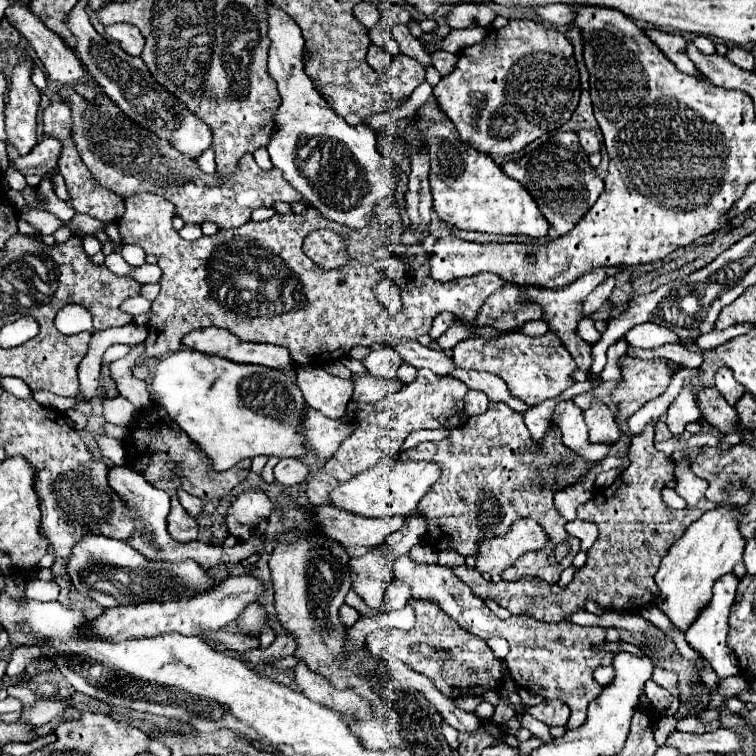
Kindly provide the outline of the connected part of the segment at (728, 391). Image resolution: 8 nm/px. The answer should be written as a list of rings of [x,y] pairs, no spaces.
[[[720,368],[720,370],[716,372],[716,388],[720,390],[720,394],[726,398],[726,402],[728,402],[730,406],[734,406],[734,404],[742,398],[742,394],[744,394],[742,384],[738,384],[738,382],[734,380],[730,368]]]

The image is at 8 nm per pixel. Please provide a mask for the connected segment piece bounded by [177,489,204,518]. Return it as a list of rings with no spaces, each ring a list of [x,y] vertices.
[[[179,489],[177,494],[180,503],[190,516],[195,518],[201,514],[204,505],[199,498],[187,493],[183,489]]]

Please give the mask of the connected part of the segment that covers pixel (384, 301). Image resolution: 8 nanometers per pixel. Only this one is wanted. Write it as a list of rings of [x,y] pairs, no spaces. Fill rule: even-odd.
[[[384,278],[378,288],[376,288],[376,298],[378,302],[390,312],[390,314],[396,314],[402,310],[402,302],[400,302],[400,294],[398,294],[398,288],[396,284],[392,282],[392,278]]]

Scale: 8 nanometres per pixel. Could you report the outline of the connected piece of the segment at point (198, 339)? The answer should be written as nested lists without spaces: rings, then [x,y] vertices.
[[[218,328],[194,330],[182,338],[182,344],[186,348],[192,348],[204,354],[228,358],[232,362],[258,364],[258,366],[268,366],[274,370],[294,368],[294,362],[286,348],[272,346],[272,344],[244,342],[244,340],[238,340],[238,336],[234,336],[232,332],[218,330]]]

